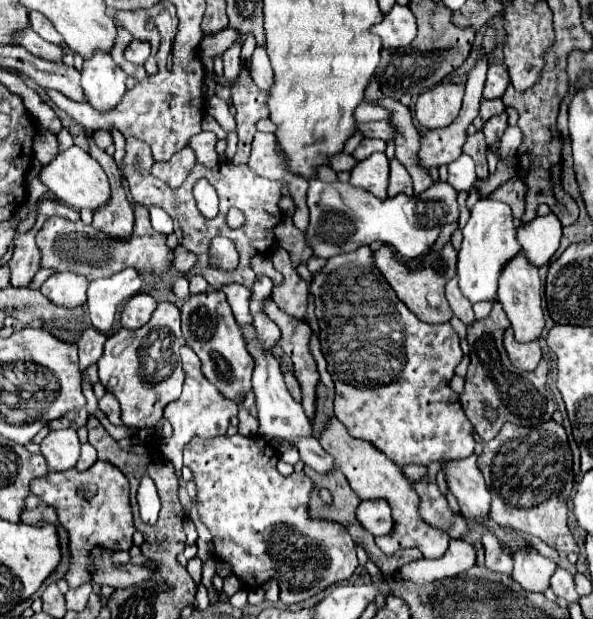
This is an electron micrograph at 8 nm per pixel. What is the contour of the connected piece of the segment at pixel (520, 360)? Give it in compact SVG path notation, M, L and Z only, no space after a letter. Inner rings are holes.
M511 327L505 331L505 349L509 353L511 363L517 369L523 369L523 371L533 371L537 367L539 359L541 359L539 339L533 339L533 341L527 341L527 343L519 343L513 337L513 329Z

